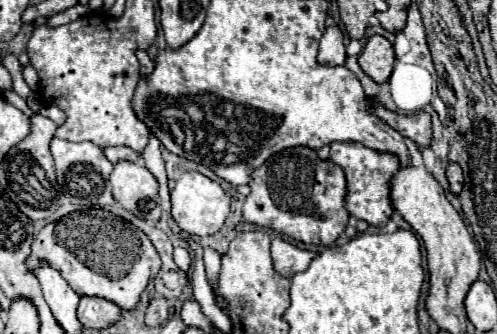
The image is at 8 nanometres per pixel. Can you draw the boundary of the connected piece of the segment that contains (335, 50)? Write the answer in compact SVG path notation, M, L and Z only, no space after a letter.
M338 26L326 28L322 40L320 40L320 54L318 62L326 66L338 66L346 62L346 50L344 50L344 34Z

